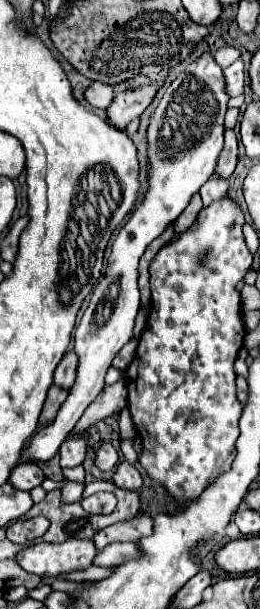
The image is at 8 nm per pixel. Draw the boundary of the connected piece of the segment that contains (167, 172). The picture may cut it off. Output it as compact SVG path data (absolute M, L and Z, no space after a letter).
M205 53L197 61L187 65L187 69L183 73L177 75L177 79L167 87L163 99L159 101L153 115L149 117L147 135L145 135L147 137L147 165L151 169L149 171L149 189L147 189L143 201L139 203L139 207L131 213L131 217L121 227L119 235L115 237L113 247L111 247L111 255L109 255L109 261L107 261L107 271L105 271L103 279L95 285L95 289L91 293L89 307L85 309L85 313L81 317L81 323L75 329L75 351L79 355L79 369L77 369L77 379L71 387L71 393L69 393L67 401L61 405L55 421L49 423L47 427L39 429L31 437L31 441L23 447L19 463L45 463L45 461L55 457L61 443L67 439L67 435L71 433L75 423L81 419L81 415L85 413L89 403L103 389L103 385L105 385L103 379L105 379L105 373L107 373L113 357L119 353L119 349L125 343L129 343L133 339L133 325L135 325L135 315L137 315L137 309L139 309L139 287L137 287L139 259L145 253L147 245L155 237L159 237L167 229L167 225L173 223L183 213L183 209L189 205L191 197L213 175L215 161L217 161L217 157L223 149L223 117L225 117L225 111L227 111L227 101L229 99L223 93L221 67L215 63L211 53Z

